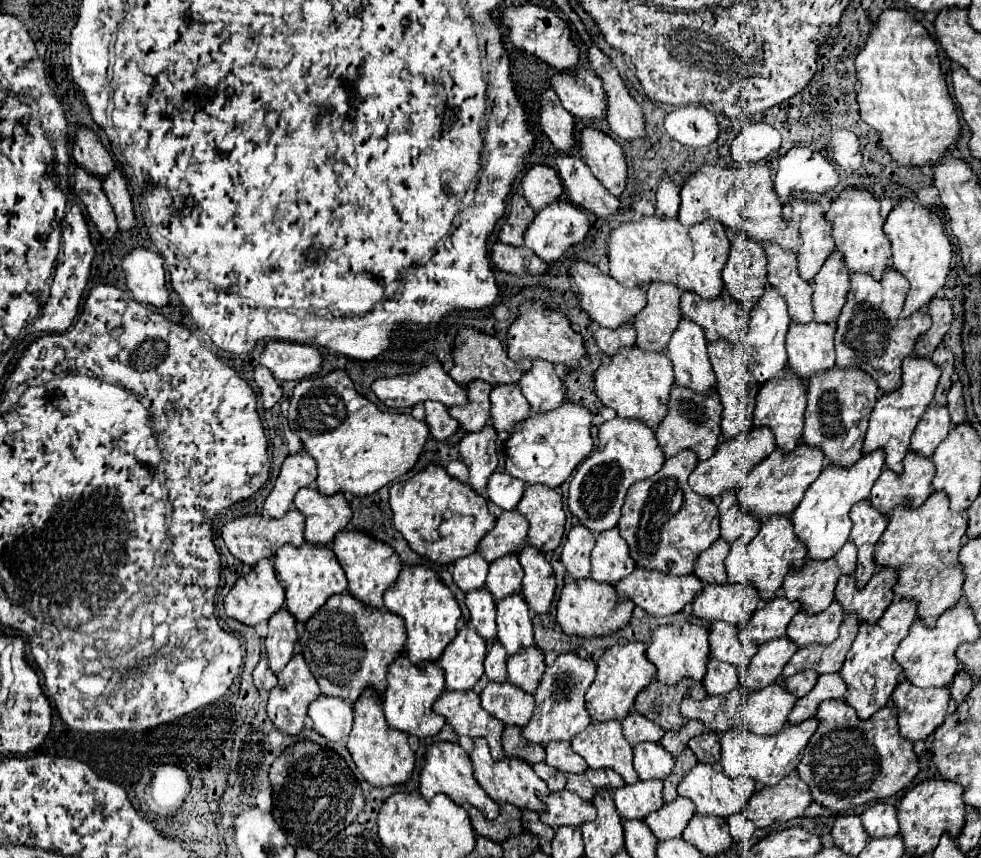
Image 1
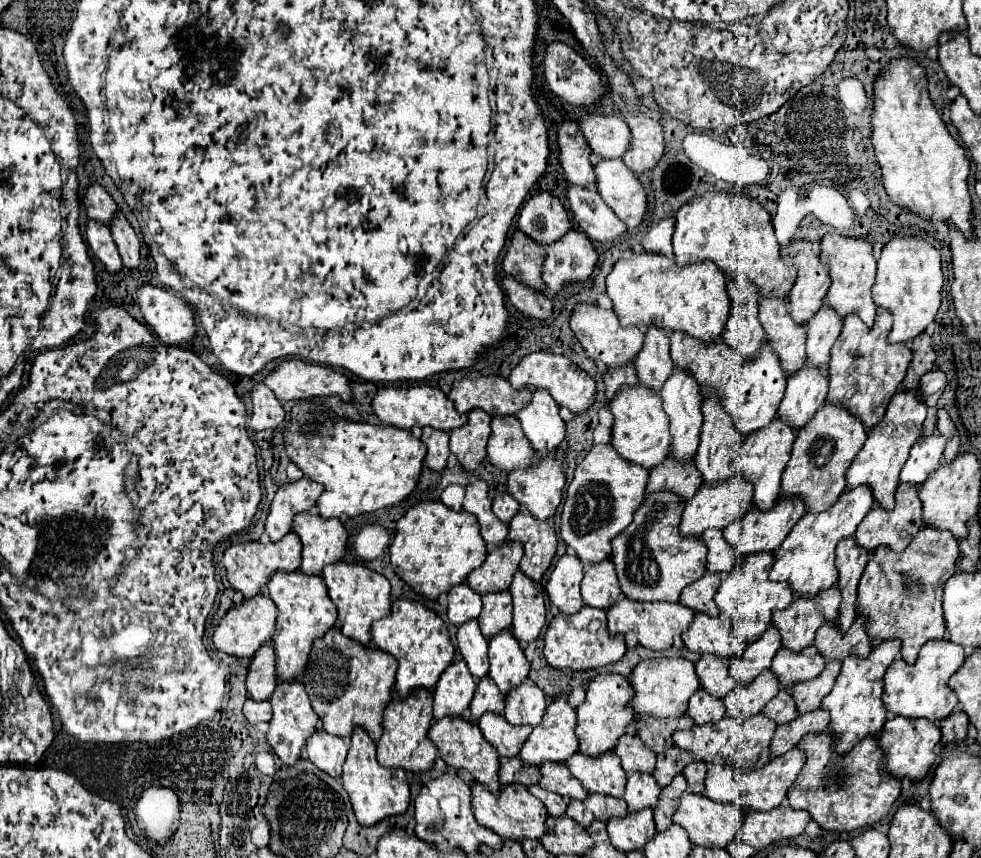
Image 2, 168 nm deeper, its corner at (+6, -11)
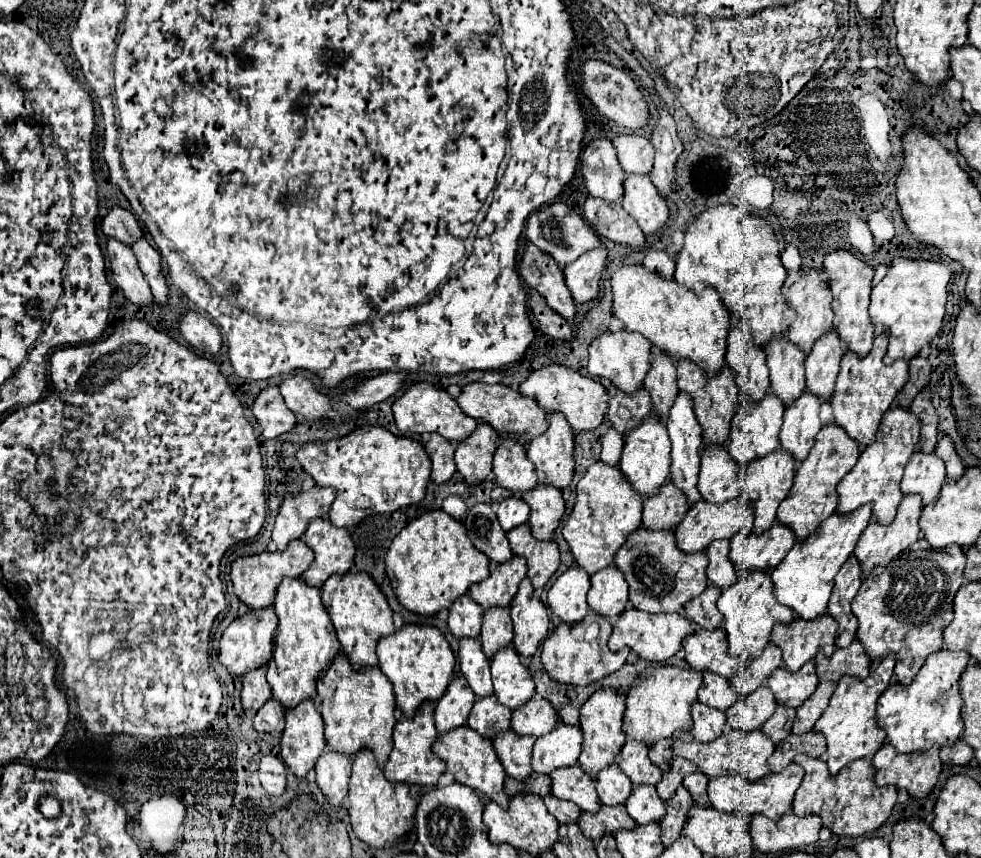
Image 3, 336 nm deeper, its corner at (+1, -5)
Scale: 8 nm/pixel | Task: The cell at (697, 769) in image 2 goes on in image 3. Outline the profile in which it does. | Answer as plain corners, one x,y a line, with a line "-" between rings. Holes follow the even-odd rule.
699,771
691,773
683,779
683,783
685,783
685,789
691,793
691,799
697,805
701,805
701,807
709,805
709,801
707,801
707,783
709,783
709,779
703,773
699,773

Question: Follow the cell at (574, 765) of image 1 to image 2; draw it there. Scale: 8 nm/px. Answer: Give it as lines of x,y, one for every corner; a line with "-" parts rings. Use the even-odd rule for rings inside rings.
542,763
540,771
542,771
540,787
554,791
558,795
564,795
564,797
572,797
572,799
586,799
588,797
588,791
568,771
568,767
564,763

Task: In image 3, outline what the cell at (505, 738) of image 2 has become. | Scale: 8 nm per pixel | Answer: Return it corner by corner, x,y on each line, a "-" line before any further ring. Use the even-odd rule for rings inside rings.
513,731
499,733
499,737
495,737
493,747
507,777
517,781
527,781
527,777
533,771
531,769
533,743
535,743
533,737
521,737

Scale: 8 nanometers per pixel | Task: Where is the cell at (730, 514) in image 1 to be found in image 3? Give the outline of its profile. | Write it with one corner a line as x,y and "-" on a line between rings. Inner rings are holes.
725,539
713,541
707,547
707,557
709,557
707,577
715,587
727,589
729,585
733,585
733,581
737,581
737,569
729,561
729,541

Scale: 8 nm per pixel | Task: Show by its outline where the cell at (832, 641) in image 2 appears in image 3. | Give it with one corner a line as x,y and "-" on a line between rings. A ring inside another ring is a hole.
855,639
849,647
835,649
831,659
827,659
819,653
815,659
815,669
817,669
819,681
837,683
843,675
851,675
855,679
865,679
871,671
871,661
865,655
863,645

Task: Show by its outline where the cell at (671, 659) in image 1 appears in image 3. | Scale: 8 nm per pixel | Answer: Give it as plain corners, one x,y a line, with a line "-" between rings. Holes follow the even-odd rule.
657,665
645,677
639,675
625,699
623,733
649,747
679,729
691,729
691,705
697,701
701,681
703,677
697,671
671,665

